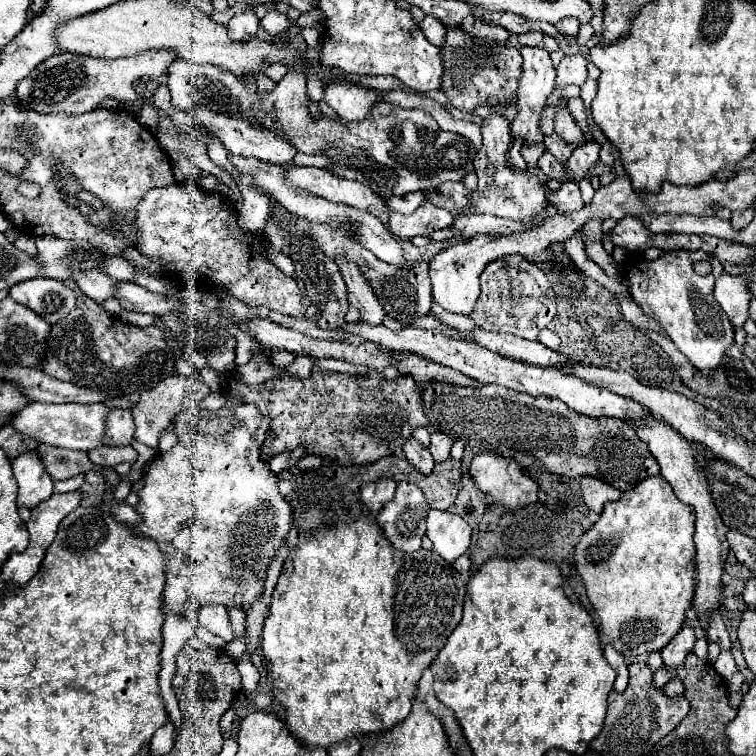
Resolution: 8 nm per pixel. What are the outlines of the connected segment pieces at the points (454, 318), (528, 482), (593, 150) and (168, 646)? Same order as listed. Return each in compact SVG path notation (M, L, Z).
M433 303L433 313L437 315L437 318L441 322L447 323L447 325L452 328L462 331L470 331L475 328L475 324L472 319L459 314L445 313L437 303Z
M479 453L473 457L469 473L471 473L471 479L477 485L477 489L481 493L485 493L487 497L491 497L495 503L503 505L507 511L517 511L517 509L533 505L537 501L537 489L539 489L537 483L529 475L525 475L513 459L505 459L505 457L491 455L491 453Z
M585 143L577 147L565 163L565 169L573 181L589 177L589 167L599 161L599 143Z
M165 615L163 623L163 649L161 649L161 671L159 671L159 689L165 699L167 713L176 728L177 735L182 725L182 713L171 689L171 679L175 673L175 655L183 649L185 641L195 633L195 623L187 617Z

